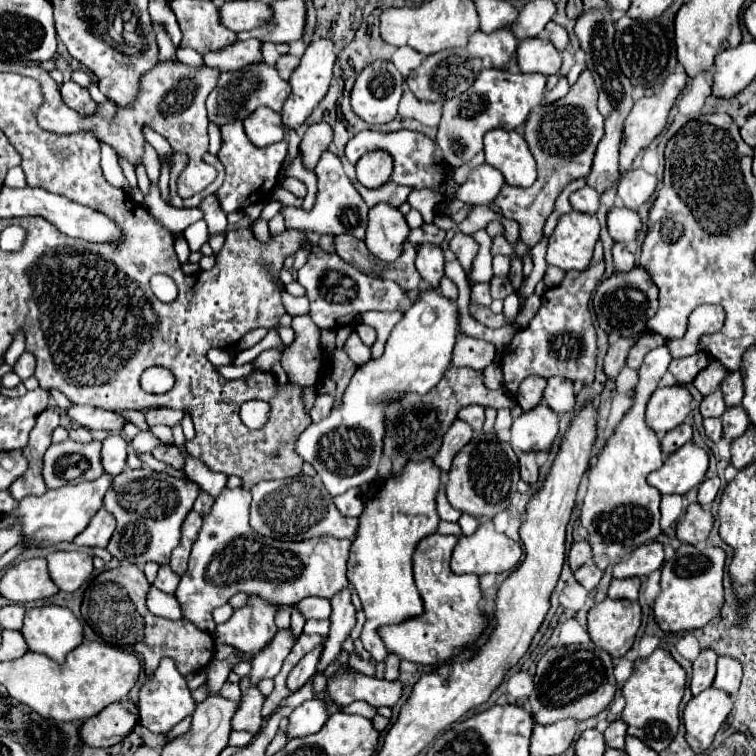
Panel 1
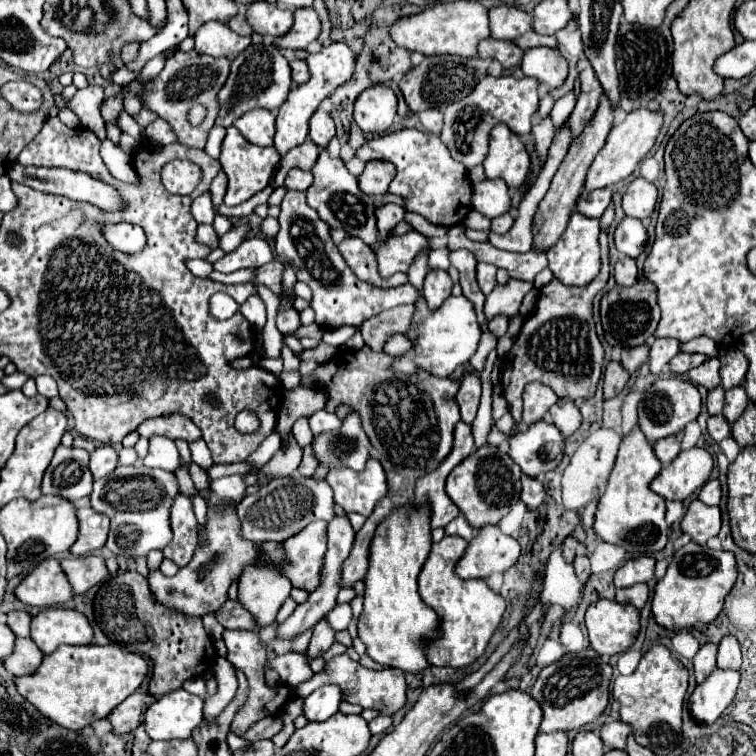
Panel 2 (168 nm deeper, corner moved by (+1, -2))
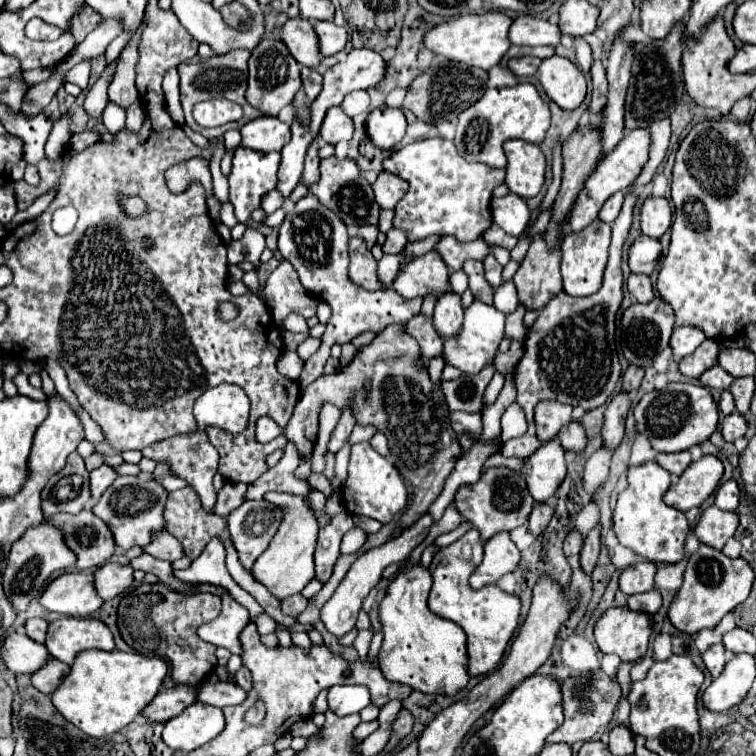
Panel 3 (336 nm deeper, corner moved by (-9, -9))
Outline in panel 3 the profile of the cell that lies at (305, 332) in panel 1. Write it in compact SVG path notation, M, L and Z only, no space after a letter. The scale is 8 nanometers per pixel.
M289 313L289 315L283 319L281 327L283 327L285 331L293 331L293 333L307 333L307 331L309 331L305 317L301 317L301 315L297 315L297 313Z

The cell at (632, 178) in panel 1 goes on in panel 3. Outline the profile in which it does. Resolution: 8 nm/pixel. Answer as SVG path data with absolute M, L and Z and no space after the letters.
M647 197L641 207L641 231L647 237L661 239L671 225L671 209L665 197Z

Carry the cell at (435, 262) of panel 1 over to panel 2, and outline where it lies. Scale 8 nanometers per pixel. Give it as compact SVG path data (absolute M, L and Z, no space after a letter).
M431 268L425 276L425 286L423 286L423 296L429 304L429 308L441 306L441 302L451 296L451 288L453 288L453 282L451 282L449 274L445 270Z

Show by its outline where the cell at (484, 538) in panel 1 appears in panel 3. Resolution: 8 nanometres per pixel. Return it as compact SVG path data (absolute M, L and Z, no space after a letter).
M507 531L497 533L495 537L491 537L485 543L483 563L471 575L471 587L481 589L485 585L497 583L503 575L517 569L519 559L521 559L521 553L515 547L515 543L511 541L509 533Z

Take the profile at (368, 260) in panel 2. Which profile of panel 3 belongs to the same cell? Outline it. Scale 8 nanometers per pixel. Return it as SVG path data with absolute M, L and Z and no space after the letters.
M351 237L349 239L349 279L367 289L367 291L377 291L377 289L385 289L379 281L377 281L377 261L373 259L371 251L367 251L365 241L361 237Z

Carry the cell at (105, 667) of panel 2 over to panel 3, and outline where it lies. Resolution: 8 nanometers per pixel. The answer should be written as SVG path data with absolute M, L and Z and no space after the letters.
M83 651L71 665L71 673L63 679L63 685L51 695L55 709L71 721L81 731L87 731L89 737L107 737L123 727L127 727L135 715L139 715L157 695L163 679L167 675L167 663L161 657L145 657L139 652L125 651Z

